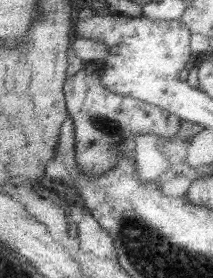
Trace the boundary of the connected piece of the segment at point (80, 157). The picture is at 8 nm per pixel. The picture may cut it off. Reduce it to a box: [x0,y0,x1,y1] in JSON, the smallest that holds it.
[64,64,181,177]

